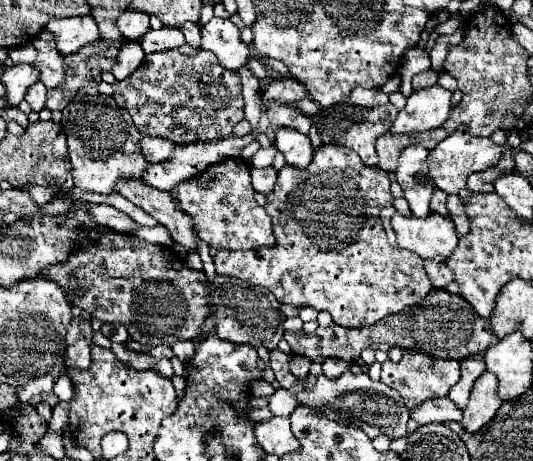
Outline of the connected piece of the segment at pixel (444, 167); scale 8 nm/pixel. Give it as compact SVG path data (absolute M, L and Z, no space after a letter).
M461 126L449 138L441 140L441 144L433 152L429 152L429 174L439 190L443 190L445 194L459 194L459 190L465 188L469 174L497 166L501 156L503 148L495 144L491 138L475 138L467 132L467 128Z

